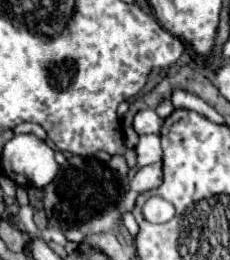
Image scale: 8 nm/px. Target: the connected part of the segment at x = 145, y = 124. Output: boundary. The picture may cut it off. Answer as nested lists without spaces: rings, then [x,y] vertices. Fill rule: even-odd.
[[[144,109],[138,111],[134,117],[134,129],[138,135],[146,135],[146,133],[160,133],[162,127],[162,119],[156,115],[156,111],[152,109]]]

